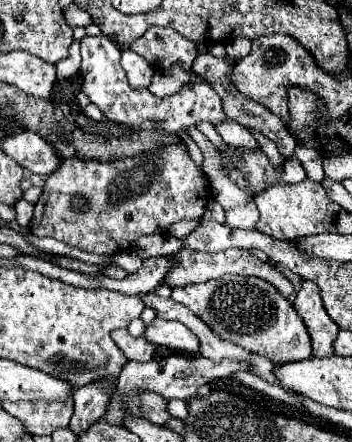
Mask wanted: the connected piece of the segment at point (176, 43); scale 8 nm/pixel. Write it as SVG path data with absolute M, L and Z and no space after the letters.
M152 27L142 37L138 37L130 51L144 57L150 65L162 69L170 69L172 65L180 65L184 71L190 71L196 59L194 41L182 37L174 29L168 27Z

